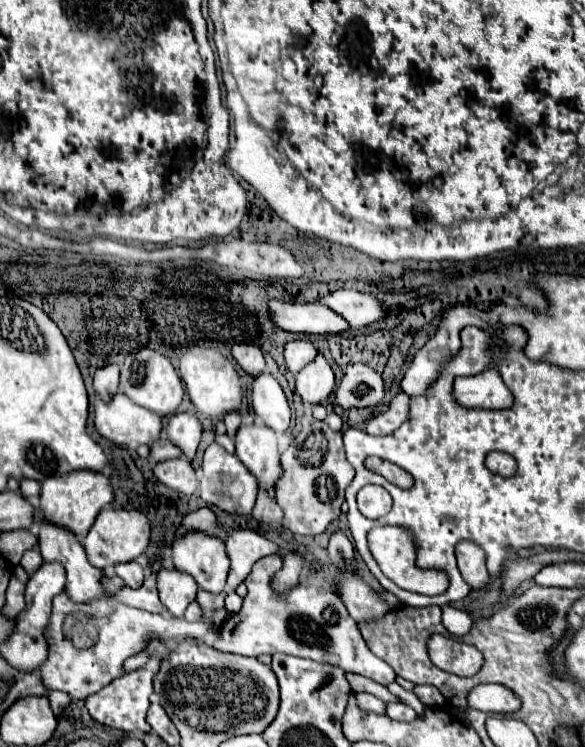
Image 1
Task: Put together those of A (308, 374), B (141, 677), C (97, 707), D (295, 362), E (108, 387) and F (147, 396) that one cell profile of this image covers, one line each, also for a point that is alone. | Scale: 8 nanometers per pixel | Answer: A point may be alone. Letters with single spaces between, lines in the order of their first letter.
A
B C
D
E
F

